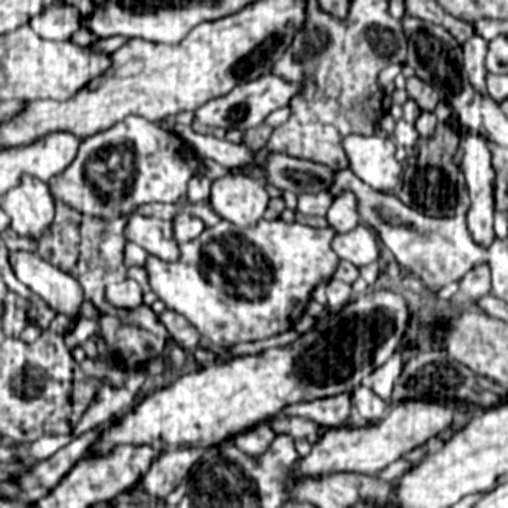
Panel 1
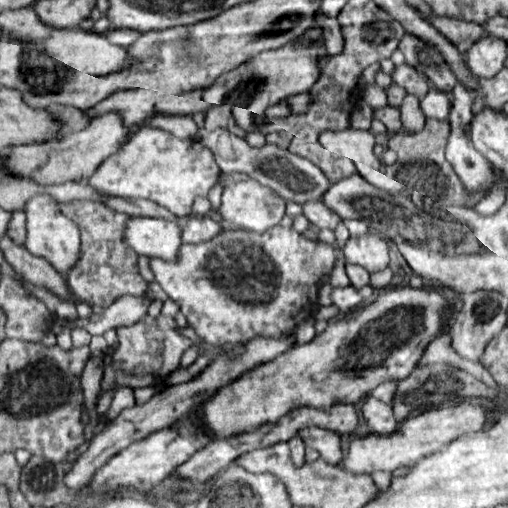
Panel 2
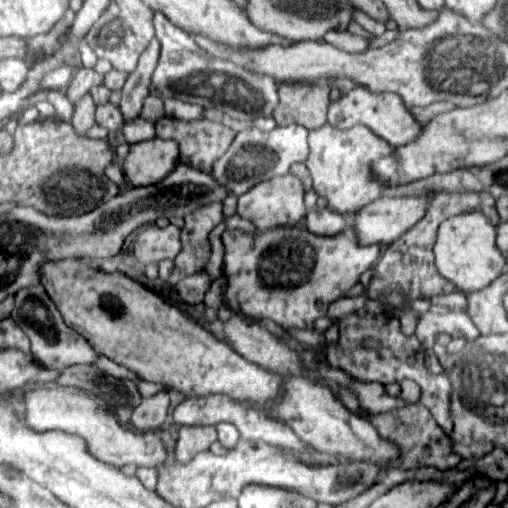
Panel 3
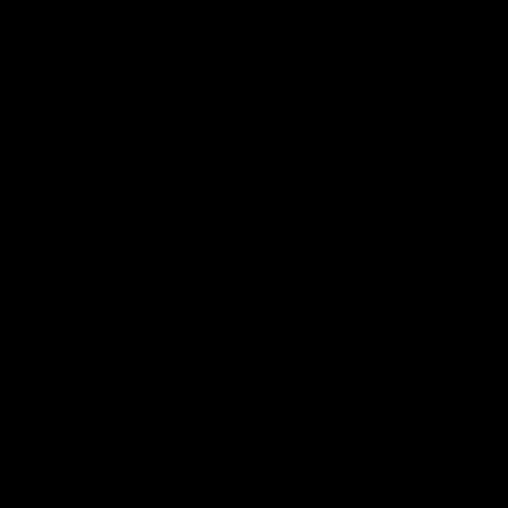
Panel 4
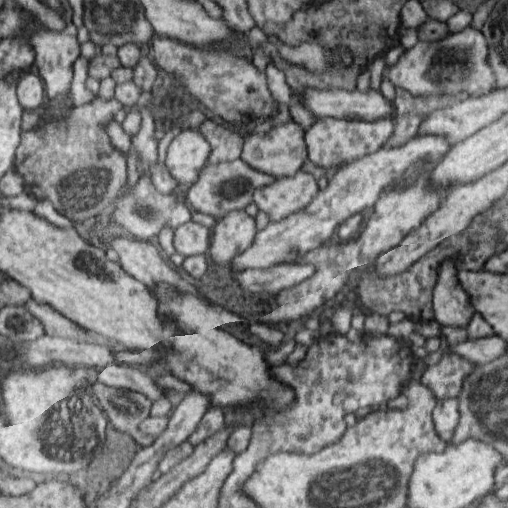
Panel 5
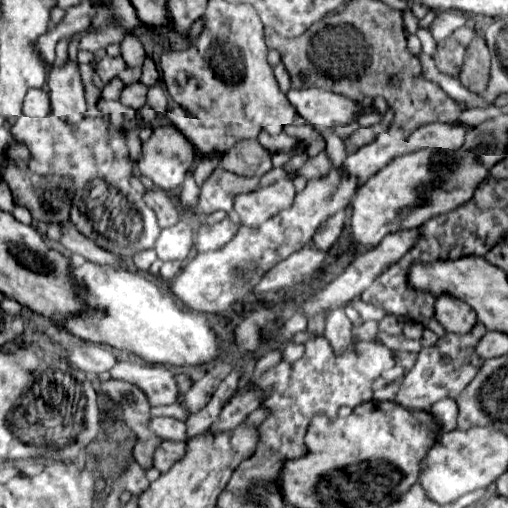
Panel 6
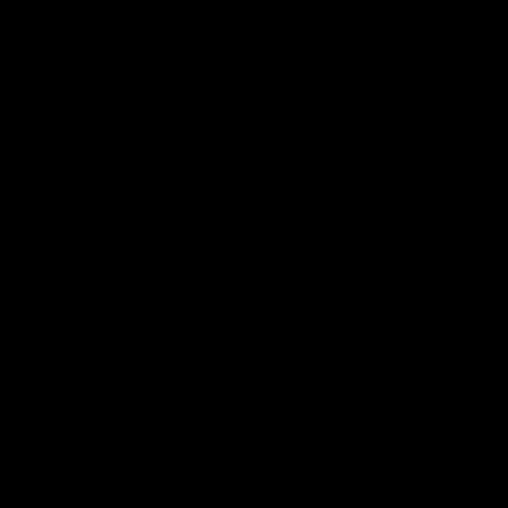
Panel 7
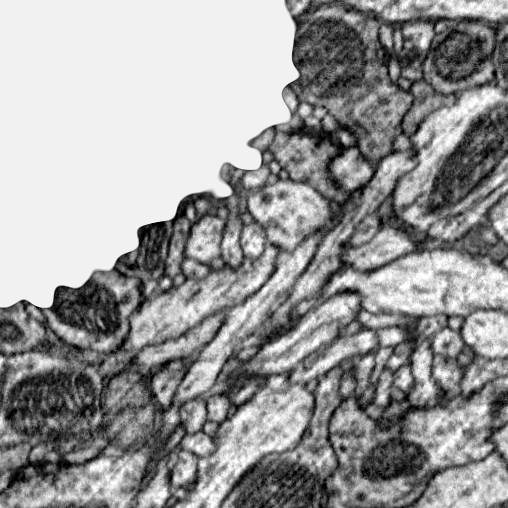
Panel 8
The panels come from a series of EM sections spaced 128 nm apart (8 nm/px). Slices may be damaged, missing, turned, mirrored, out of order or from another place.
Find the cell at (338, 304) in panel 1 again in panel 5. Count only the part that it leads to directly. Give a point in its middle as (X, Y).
(280, 277)

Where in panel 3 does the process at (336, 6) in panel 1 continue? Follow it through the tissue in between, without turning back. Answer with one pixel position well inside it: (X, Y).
(135, 89)

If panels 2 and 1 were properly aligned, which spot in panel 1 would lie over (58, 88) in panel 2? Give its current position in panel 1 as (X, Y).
(43, 81)

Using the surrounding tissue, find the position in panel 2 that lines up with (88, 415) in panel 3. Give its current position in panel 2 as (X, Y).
(434, 422)

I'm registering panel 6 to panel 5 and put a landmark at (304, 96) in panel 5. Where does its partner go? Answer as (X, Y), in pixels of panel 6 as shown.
(308, 104)

